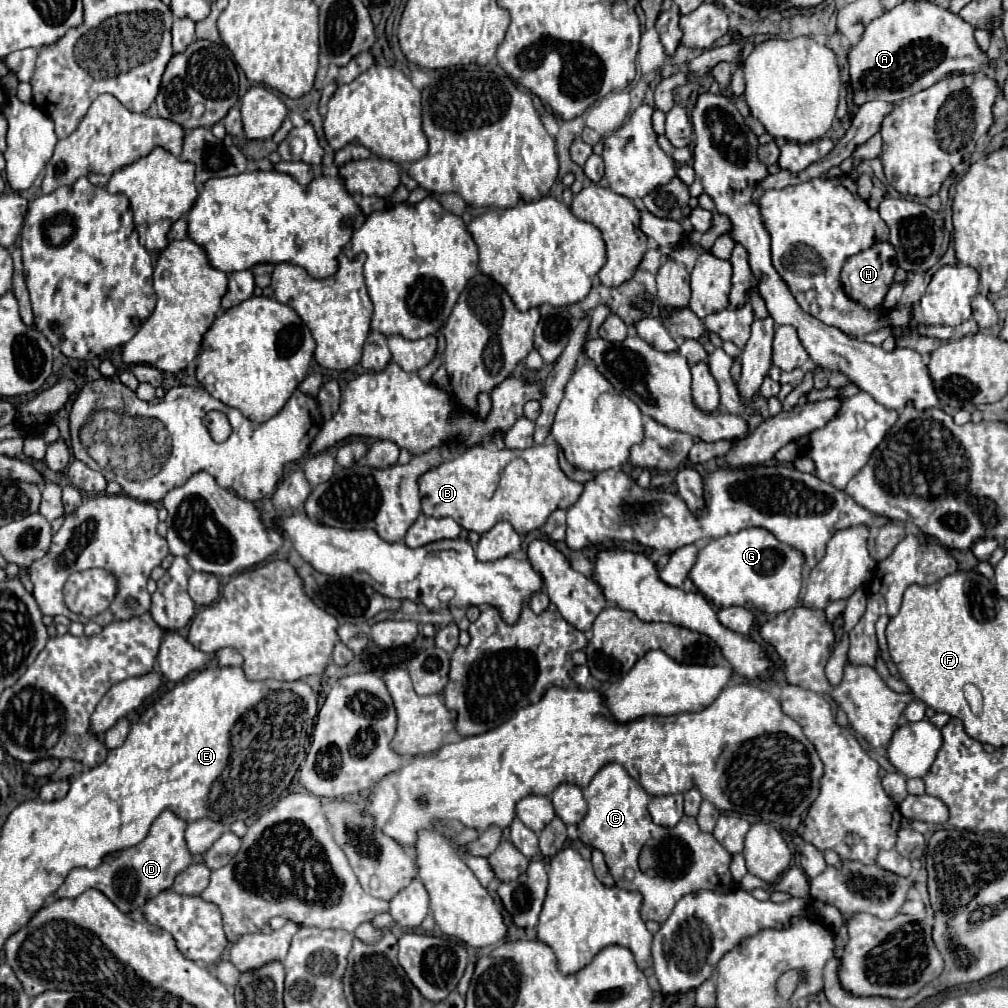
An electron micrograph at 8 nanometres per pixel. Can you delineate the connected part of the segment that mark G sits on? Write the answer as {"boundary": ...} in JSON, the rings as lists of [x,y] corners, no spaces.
{"boundary":[[[746,528],[710,540],[710,544],[700,550],[688,578],[716,606],[742,606],[748,610],[778,614],[798,606],[802,570],[804,554],[800,550],[776,540],[776,536],[764,528]]]}

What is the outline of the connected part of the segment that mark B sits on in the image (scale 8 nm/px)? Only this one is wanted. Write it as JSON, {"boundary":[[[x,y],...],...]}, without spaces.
{"boundary":[[[554,442],[526,450],[498,450],[494,446],[474,444],[458,458],[430,468],[418,478],[418,486],[426,516],[450,516],[462,528],[478,534],[506,520],[520,536],[540,528],[556,508],[570,508],[584,490],[584,484],[572,482],[560,470],[558,446]]]}

